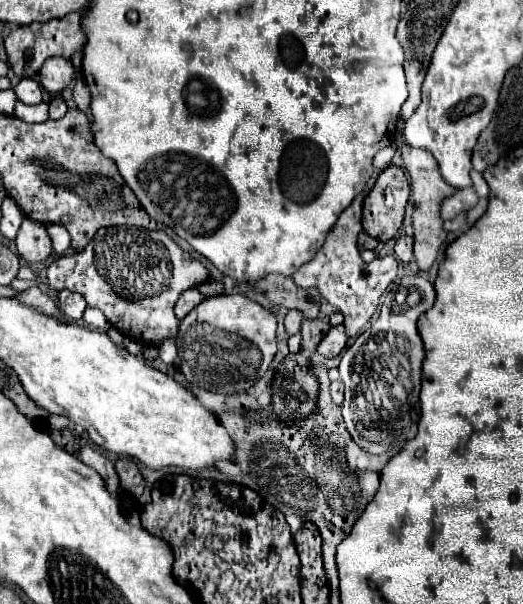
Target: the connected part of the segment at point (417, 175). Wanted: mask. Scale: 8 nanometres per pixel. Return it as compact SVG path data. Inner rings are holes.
M399 136L395 140L395 146L401 148L401 152L403 152L405 168L407 168L407 174L411 178L411 186L413 186L413 204L415 204L415 212L413 212L415 262L417 262L419 270L429 270L433 266L437 254L439 254L439 248L443 246L443 242L447 238L447 230L443 228L443 218L441 218L441 204L443 204L445 198L453 196L457 192L457 188L449 186L439 176L439 168L435 164L435 158L431 156L431 152L423 152L423 150L411 148L403 136Z

